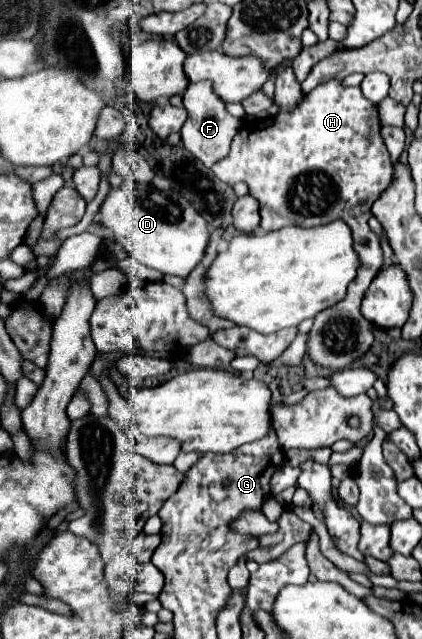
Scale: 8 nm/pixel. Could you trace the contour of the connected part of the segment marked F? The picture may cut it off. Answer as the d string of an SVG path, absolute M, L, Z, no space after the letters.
M200 80L200 82L192 82L184 96L182 96L184 108L188 110L188 118L180 130L182 134L182 144L186 146L186 150L190 150L202 164L206 164L206 168L210 168L218 158L226 156L226 152L230 150L230 140L236 136L238 128L242 126L242 120L232 116L226 110L226 104L218 98L218 94L212 88L212 82L208 80Z

